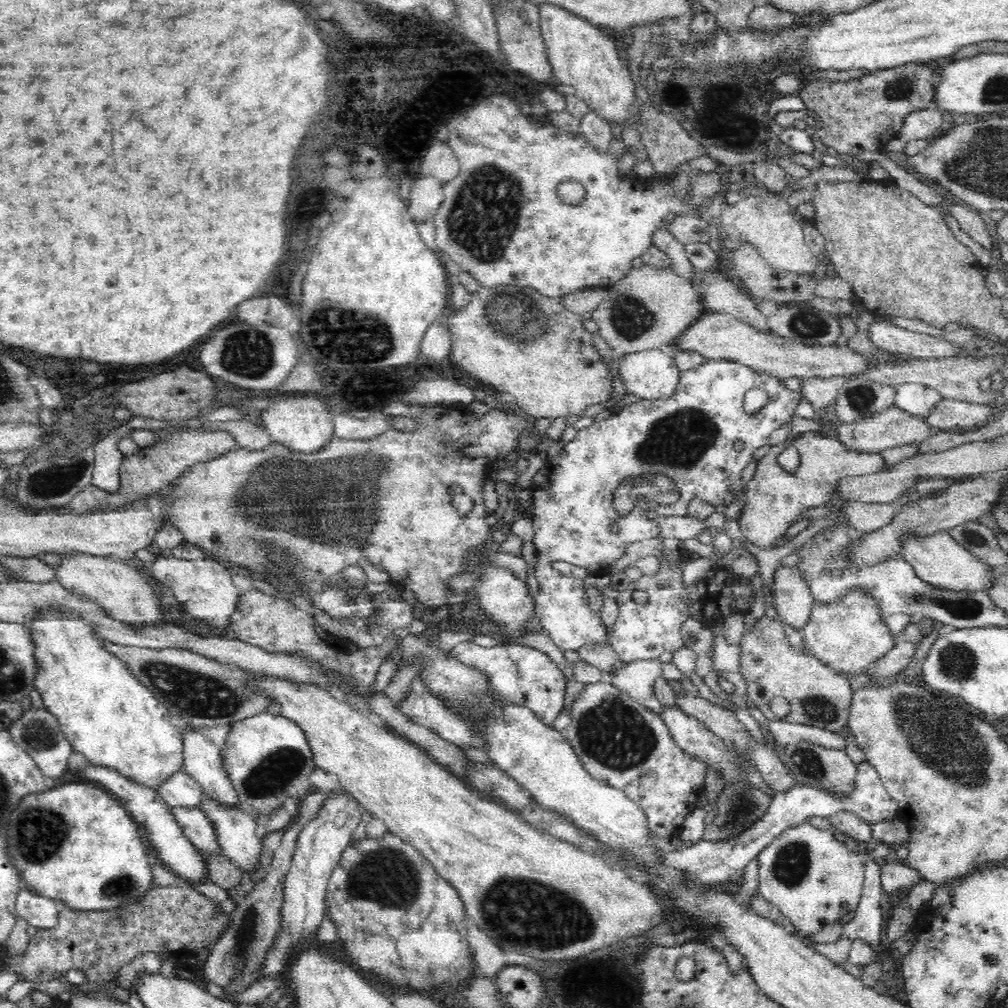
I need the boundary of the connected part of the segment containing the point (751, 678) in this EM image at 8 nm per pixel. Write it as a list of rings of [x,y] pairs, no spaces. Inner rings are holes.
[[[766,615],[756,620],[752,630],[744,631],[739,645],[739,669],[748,690],[746,701],[759,708],[766,720],[795,722],[841,734],[842,728],[848,724],[853,698],[847,676],[834,672],[818,657],[793,647],[785,624]],[[777,696],[786,699],[791,706],[790,712],[783,718],[777,717],[770,709],[770,701]]]

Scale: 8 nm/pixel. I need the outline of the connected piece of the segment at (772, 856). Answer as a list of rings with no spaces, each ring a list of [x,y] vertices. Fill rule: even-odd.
[[[804,823],[797,827],[798,828],[792,828],[792,830],[786,830],[782,836],[778,837],[774,842],[771,842],[770,845],[765,846],[764,850],[760,851],[757,858],[759,869],[759,893],[768,900],[770,904],[777,906],[777,909],[793,922],[796,932],[806,938],[807,936],[822,930],[826,925],[831,925],[834,922],[840,921],[844,914],[848,914],[848,912],[857,909],[865,879],[866,863],[871,859],[868,859],[867,849],[850,850],[846,847],[844,842],[838,841],[830,832],[828,832],[828,830],[818,830],[818,828],[815,828],[810,823]]]

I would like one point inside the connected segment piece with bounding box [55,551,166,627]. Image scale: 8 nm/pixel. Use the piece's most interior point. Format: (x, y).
(117, 586)

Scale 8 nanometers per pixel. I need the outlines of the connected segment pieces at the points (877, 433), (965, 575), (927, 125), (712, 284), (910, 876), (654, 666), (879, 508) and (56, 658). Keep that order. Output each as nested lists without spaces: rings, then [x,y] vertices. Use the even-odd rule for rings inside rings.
[[[894,406],[872,415],[870,418],[852,424],[838,424],[836,437],[848,449],[858,453],[880,453],[886,448],[894,448],[903,444],[922,444],[936,431],[924,419],[914,416]]]
[[[948,531],[928,535],[927,537],[910,537],[904,543],[902,557],[912,566],[914,573],[923,582],[939,590],[953,592],[986,592],[994,588],[999,570],[966,551],[956,542]],[[993,573],[992,576],[989,576]]]
[[[934,108],[918,110],[906,116],[897,138],[890,140],[884,147],[889,152],[904,152],[907,143],[925,140],[940,134],[943,114]]]
[[[719,270],[696,273],[693,282],[695,282],[695,290],[701,295],[703,308],[707,312],[732,315],[743,323],[748,323],[760,333],[774,335],[768,317],[758,311],[757,301],[749,294],[742,293]]]
[[[886,863],[881,869],[881,885],[886,896],[897,890],[903,892],[910,890],[922,881],[926,881],[926,878],[920,871],[909,867],[906,863]]]
[[[660,659],[639,660],[623,663],[610,673],[610,684],[626,692],[634,701],[642,703],[656,713],[662,712],[663,704],[656,697],[656,680],[663,674]]]
[[[848,501],[846,504],[841,503],[840,509],[843,509],[857,531],[869,533],[886,526],[896,516],[892,503]]]
[[[44,606],[32,621],[24,624],[34,641],[34,689],[42,697],[44,708],[56,717],[74,750],[82,752],[92,764],[109,766],[153,789],[183,768],[182,733],[172,726],[168,708],[130,672],[123,660],[106,650],[105,641],[97,635],[94,623],[82,619],[67,606]]]

